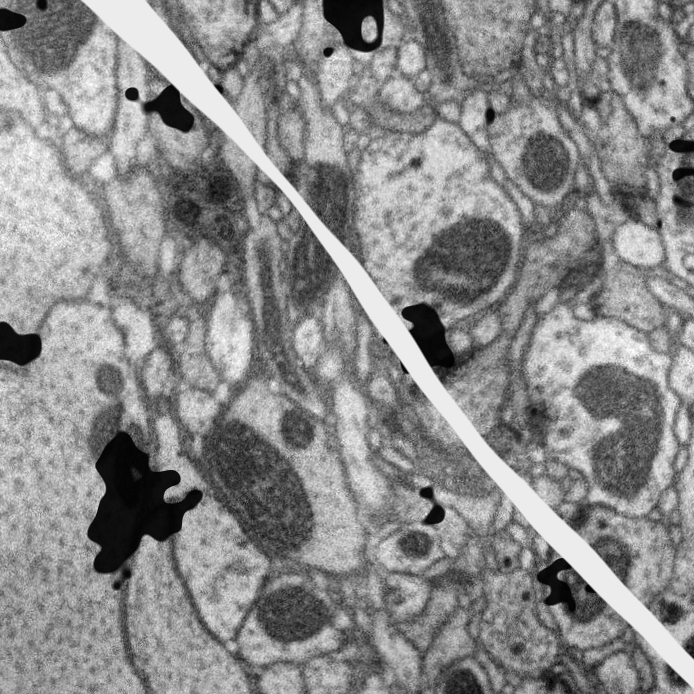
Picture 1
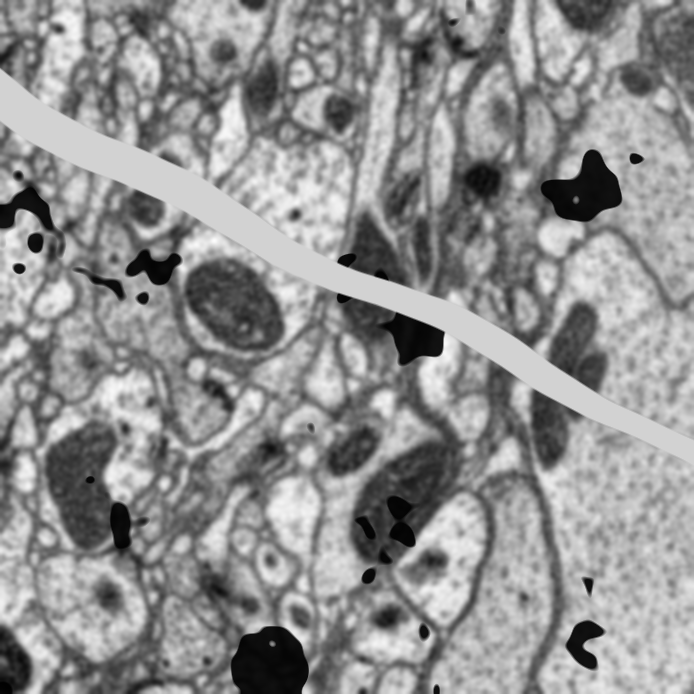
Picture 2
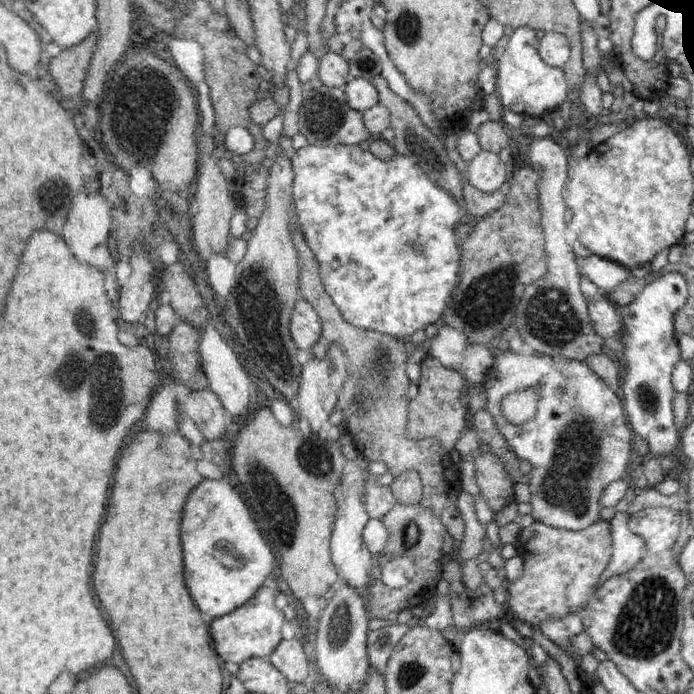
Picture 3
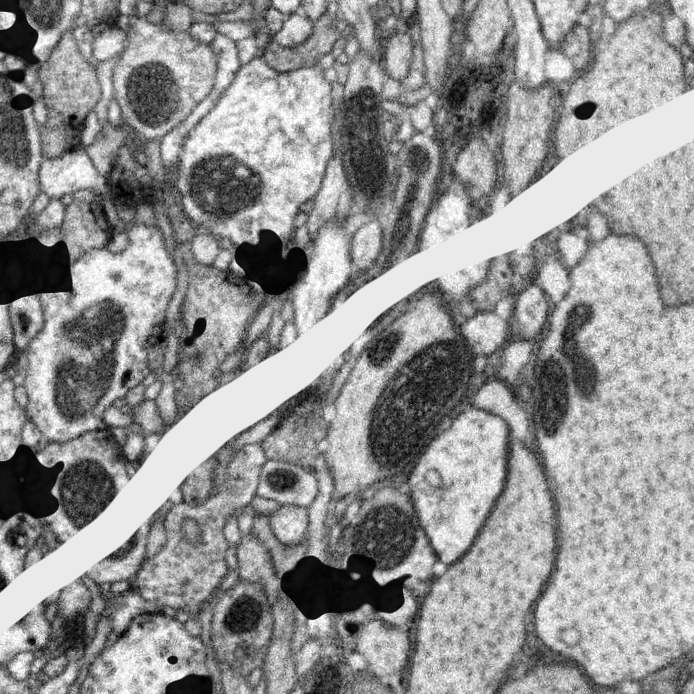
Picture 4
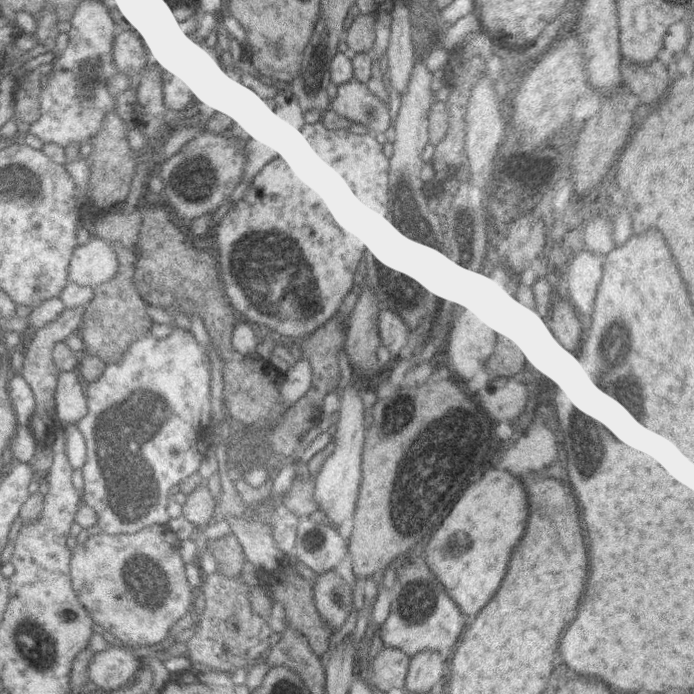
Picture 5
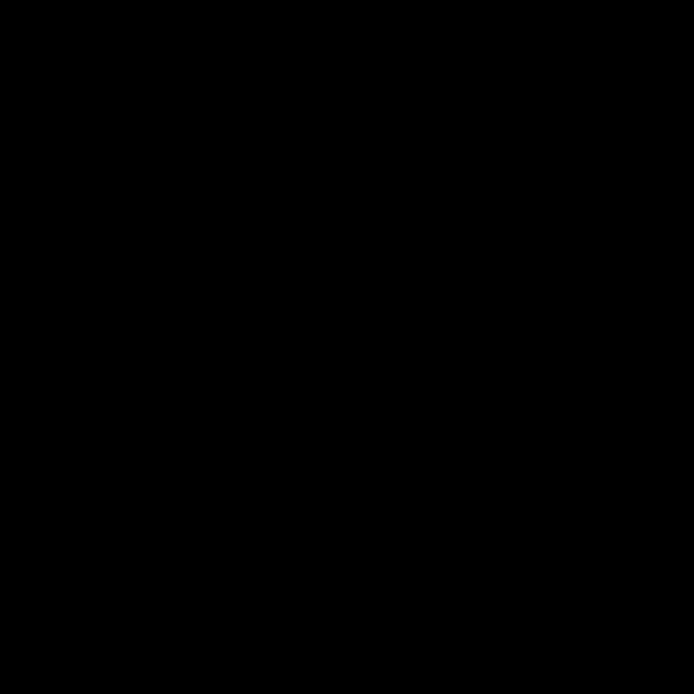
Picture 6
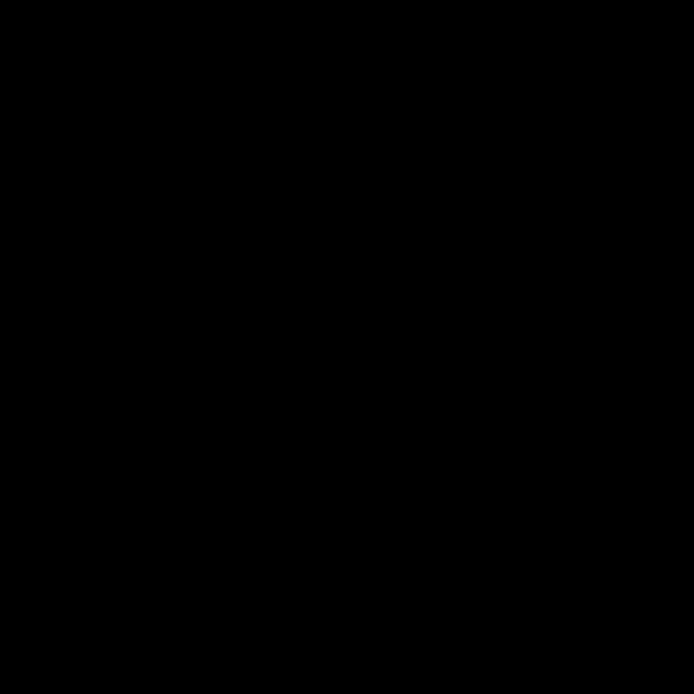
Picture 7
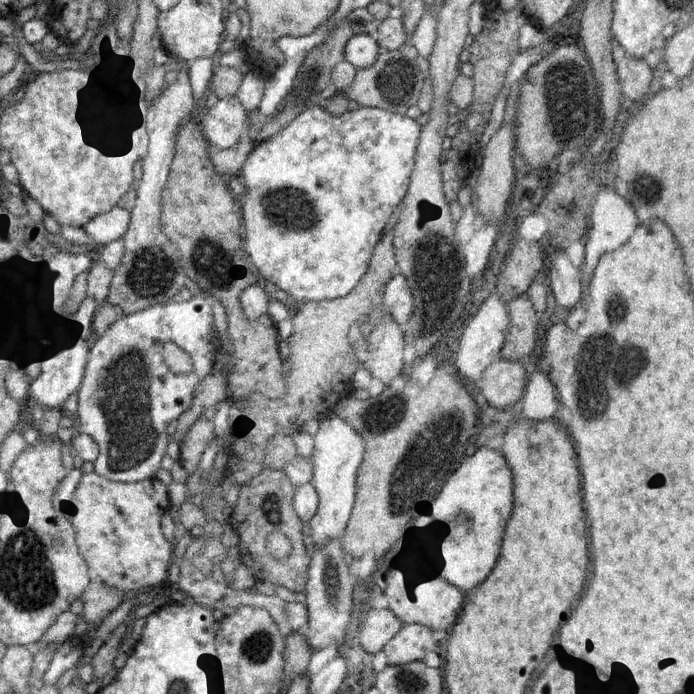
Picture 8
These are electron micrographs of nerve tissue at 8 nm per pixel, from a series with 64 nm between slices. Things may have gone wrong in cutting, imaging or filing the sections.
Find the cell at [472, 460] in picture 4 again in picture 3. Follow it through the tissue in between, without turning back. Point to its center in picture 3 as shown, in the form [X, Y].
[225, 562]

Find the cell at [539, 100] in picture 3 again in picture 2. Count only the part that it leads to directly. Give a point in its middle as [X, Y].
[138, 59]

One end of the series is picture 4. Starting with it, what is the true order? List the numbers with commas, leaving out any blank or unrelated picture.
4, 1, 5, 2, 8, 3

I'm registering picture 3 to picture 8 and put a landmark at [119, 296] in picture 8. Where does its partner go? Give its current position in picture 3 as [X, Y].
[588, 342]

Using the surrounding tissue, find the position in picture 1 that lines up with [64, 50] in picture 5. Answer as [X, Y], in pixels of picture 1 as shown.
[660, 20]

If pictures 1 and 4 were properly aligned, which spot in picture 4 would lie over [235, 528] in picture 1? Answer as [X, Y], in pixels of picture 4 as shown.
[432, 449]

